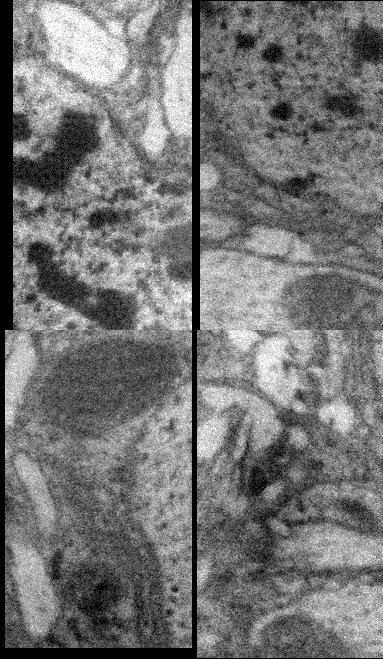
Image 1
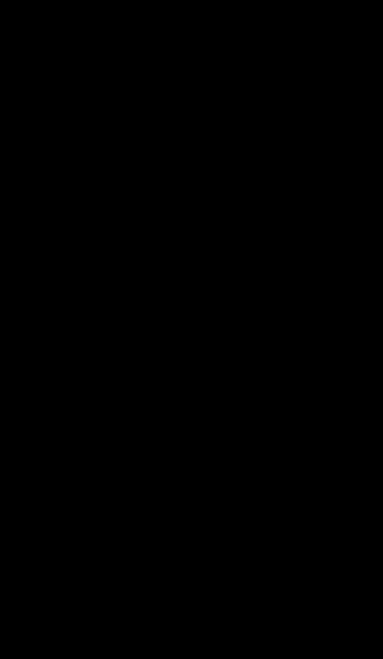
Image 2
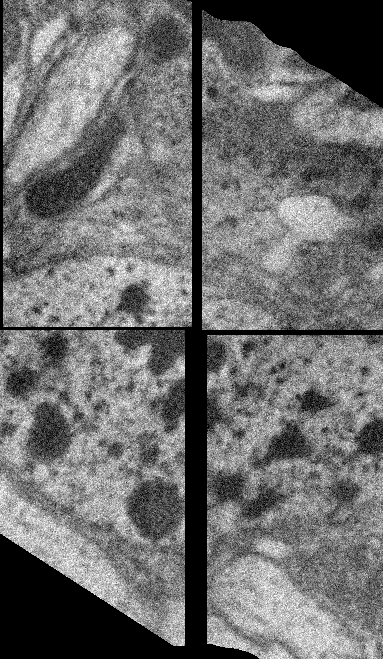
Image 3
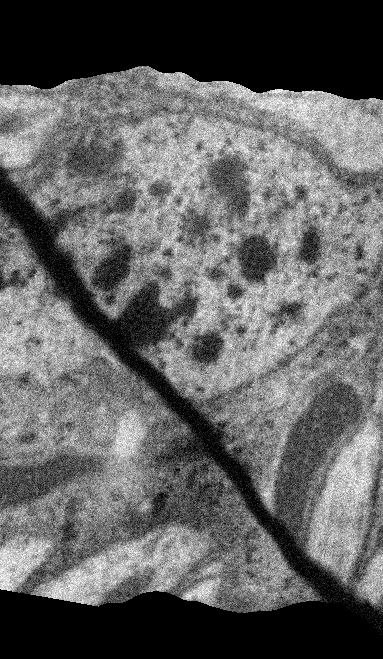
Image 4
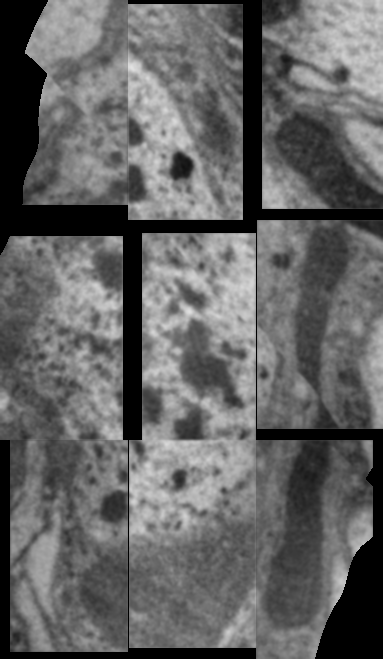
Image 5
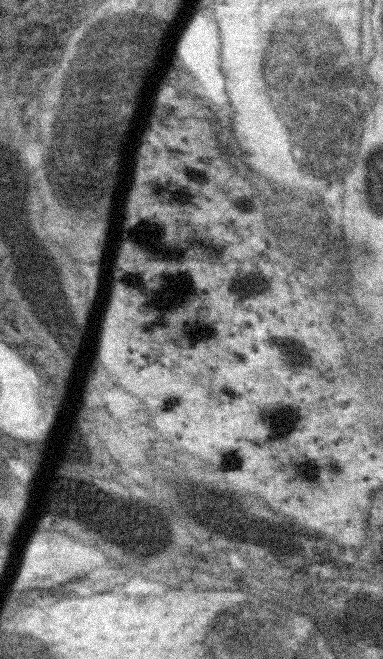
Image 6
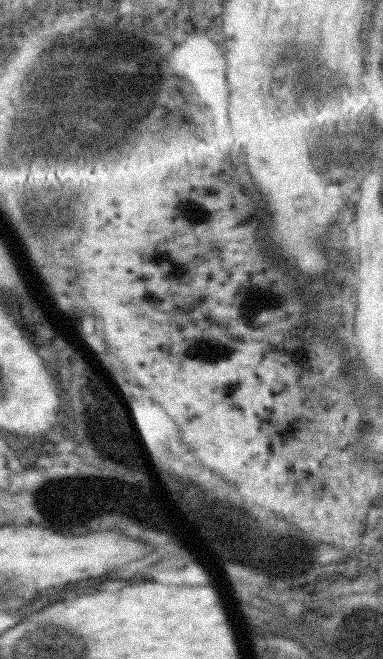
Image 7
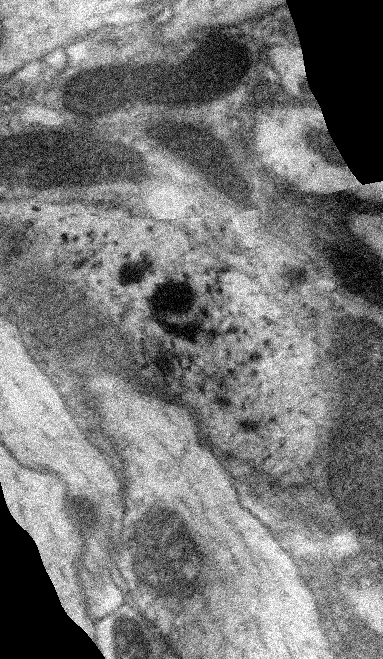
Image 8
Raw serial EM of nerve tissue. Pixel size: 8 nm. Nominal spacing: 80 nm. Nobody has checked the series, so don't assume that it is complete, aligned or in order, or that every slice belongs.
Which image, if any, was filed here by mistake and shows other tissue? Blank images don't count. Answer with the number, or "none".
none

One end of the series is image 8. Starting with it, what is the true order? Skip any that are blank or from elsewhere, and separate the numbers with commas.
8, 7, 6, 5, 4, 3, 1

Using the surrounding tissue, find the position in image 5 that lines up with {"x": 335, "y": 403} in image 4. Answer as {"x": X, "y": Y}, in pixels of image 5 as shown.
{"x": 296, "y": 143}

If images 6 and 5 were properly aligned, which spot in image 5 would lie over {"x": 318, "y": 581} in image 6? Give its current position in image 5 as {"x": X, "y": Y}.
{"x": 166, "y": 27}

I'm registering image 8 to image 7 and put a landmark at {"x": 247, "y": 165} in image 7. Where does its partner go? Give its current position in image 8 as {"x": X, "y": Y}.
{"x": 230, "y": 478}

